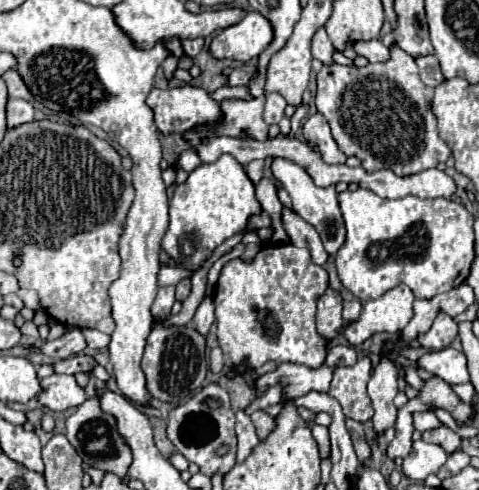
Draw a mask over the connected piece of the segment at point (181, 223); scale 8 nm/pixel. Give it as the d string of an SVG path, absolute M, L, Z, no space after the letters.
M224 154L212 164L200 164L194 172L190 172L184 184L176 186L170 202L170 228L162 240L162 248L178 266L200 268L216 246L220 246L226 238L244 232L250 216L260 212L262 206L256 200L254 184L248 178L246 168L230 154Z

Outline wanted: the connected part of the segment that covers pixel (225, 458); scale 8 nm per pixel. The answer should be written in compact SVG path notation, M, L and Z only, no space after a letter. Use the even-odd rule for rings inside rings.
M208 384L186 404L176 406L168 416L168 438L182 456L200 466L202 474L230 472L236 464L236 432L228 392L218 384Z

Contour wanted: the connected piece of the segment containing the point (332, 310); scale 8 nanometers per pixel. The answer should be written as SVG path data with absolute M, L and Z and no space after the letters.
M326 290L322 298L318 300L318 312L316 312L316 330L326 340L334 340L338 332L342 330L342 298L336 290Z

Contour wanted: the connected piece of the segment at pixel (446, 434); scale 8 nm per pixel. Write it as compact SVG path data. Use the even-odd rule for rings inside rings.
M440 426L432 432L424 432L424 442L432 442L432 444L440 444L446 454L452 454L454 450L462 448L462 438L458 434L454 434L450 428Z

